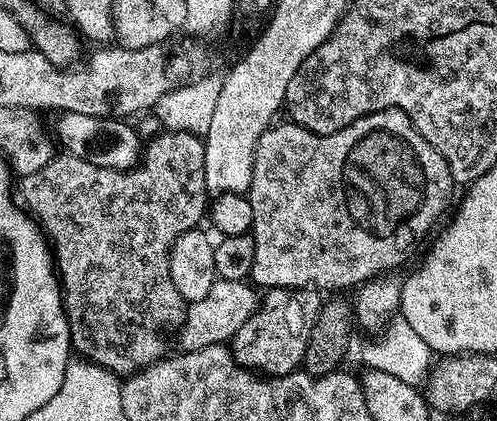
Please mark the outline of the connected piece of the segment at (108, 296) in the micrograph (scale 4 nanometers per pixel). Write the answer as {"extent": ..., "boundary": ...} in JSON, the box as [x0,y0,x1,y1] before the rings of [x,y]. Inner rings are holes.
{"extent":[30,130,205,376],"boundary":[[[180,130],[174,132],[163,132],[160,133],[160,138],[155,138],[151,143],[145,146],[142,151],[141,161],[138,165],[132,167],[130,170],[110,170],[109,168],[98,167],[95,164],[86,162],[85,159],[79,159],[77,156],[70,154],[68,152],[61,153],[58,156],[52,157],[49,164],[45,164],[37,172],[33,172],[31,175],[35,178],[35,211],[30,214],[31,217],[42,227],[43,233],[46,235],[48,243],[53,251],[53,257],[55,259],[55,268],[59,276],[61,283],[61,289],[63,292],[63,313],[67,316],[67,323],[69,324],[69,332],[71,333],[71,348],[72,351],[80,359],[86,360],[93,363],[95,366],[103,366],[104,369],[108,370],[110,374],[116,376],[130,376],[136,374],[139,370],[144,370],[147,366],[152,366],[157,361],[161,360],[166,355],[167,350],[165,350],[165,334],[164,332],[175,332],[178,331],[180,326],[186,321],[186,307],[187,303],[179,292],[177,288],[173,285],[173,280],[169,274],[169,252],[173,248],[173,244],[177,240],[177,236],[181,236],[185,232],[189,232],[193,228],[193,222],[191,222],[191,201],[194,198],[199,198],[202,194],[205,194],[205,187],[203,184],[203,138],[198,134],[186,134]]]}

